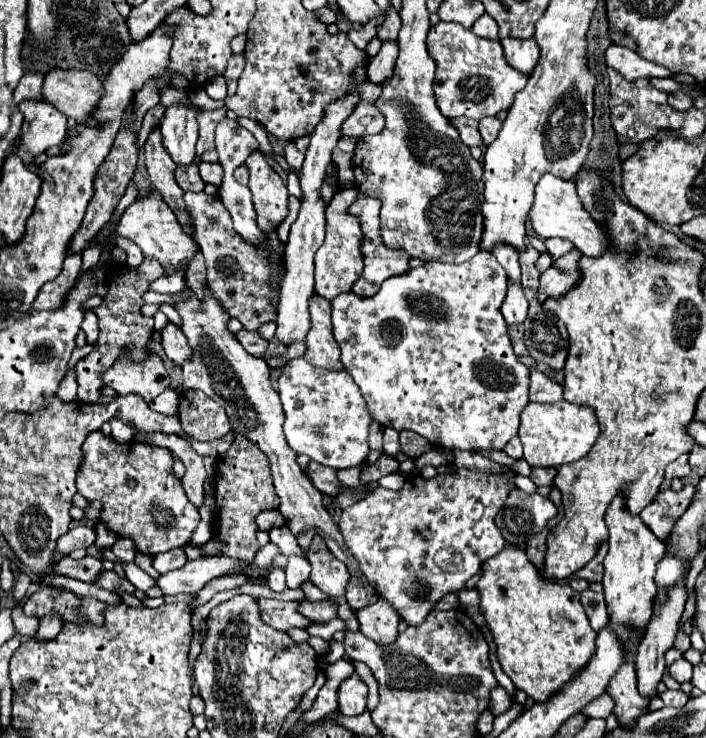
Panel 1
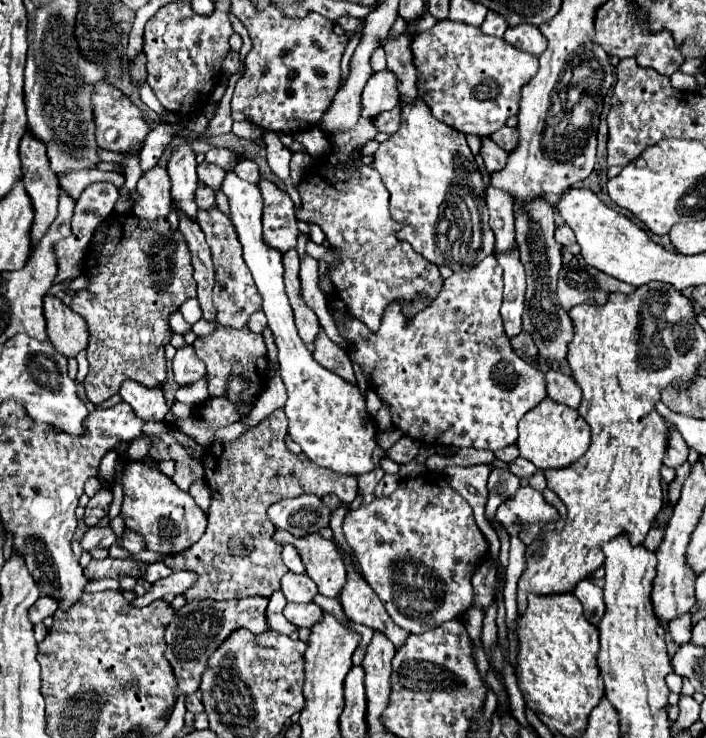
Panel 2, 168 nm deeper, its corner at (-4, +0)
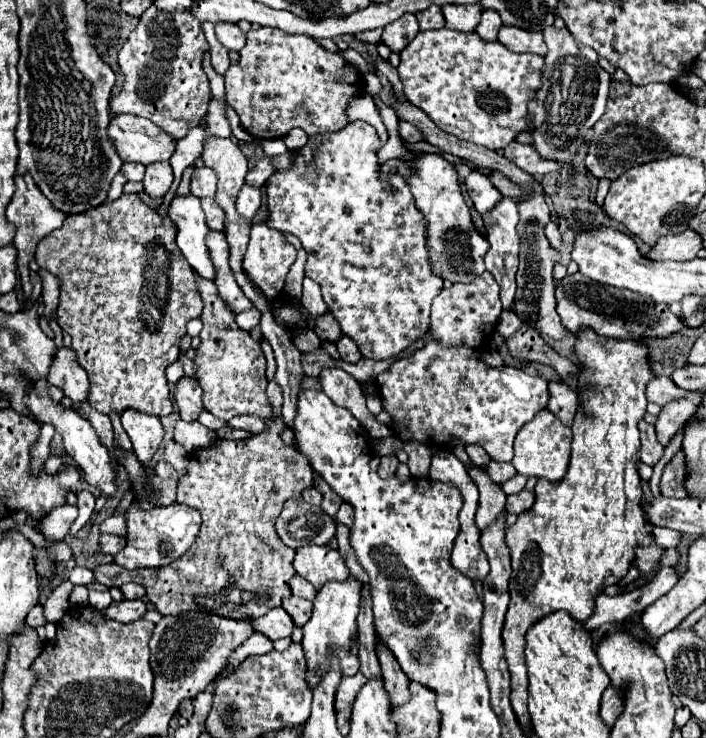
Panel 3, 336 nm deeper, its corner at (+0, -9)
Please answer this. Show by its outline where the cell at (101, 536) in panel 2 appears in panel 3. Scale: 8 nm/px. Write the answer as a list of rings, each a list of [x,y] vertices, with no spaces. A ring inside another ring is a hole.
[[[102,535],[100,537],[100,547],[104,553],[116,555],[118,551],[122,551],[126,545],[126,537],[118,537],[118,535]]]

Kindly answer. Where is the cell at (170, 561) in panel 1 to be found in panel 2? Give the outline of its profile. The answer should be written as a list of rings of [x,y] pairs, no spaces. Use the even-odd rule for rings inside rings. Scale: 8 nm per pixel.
[[[154,562],[154,564],[148,566],[148,570],[146,570],[146,574],[144,574],[142,578],[152,584],[152,582],[164,578],[164,576],[170,576],[170,574],[172,574],[172,568],[170,568],[170,566],[166,566],[166,564],[162,564],[162,562]]]

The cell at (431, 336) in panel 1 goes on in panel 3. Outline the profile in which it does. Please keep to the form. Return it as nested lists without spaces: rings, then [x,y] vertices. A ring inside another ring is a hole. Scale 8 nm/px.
[[[484,271],[472,283],[456,283],[444,289],[432,303],[432,323],[430,333],[438,339],[414,355],[396,361],[388,371],[378,375],[378,389],[382,393],[384,409],[392,417],[392,431],[402,441],[420,441],[426,445],[448,447],[450,437],[460,437],[464,445],[478,443],[494,461],[512,461],[512,443],[516,433],[524,423],[528,423],[538,411],[548,405],[548,383],[540,377],[530,377],[516,367],[488,367],[482,363],[482,349],[488,345],[496,319],[502,311],[500,307],[500,287],[492,273]]]

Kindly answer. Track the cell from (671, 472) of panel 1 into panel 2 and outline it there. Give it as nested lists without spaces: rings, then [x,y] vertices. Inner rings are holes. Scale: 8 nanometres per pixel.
[[[672,432],[670,442],[668,442],[668,450],[664,456],[664,466],[678,468],[684,462],[688,462],[688,444],[684,442],[684,438],[678,432]]]

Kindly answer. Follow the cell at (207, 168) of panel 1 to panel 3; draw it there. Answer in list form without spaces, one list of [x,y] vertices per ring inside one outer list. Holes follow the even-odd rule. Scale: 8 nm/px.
[[[196,167],[190,181],[190,191],[196,197],[214,197],[216,193],[216,173],[210,167]]]

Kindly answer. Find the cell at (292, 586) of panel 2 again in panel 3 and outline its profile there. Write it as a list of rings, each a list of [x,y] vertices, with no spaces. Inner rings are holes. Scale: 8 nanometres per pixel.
[[[288,597],[282,603],[282,609],[292,617],[296,627],[304,627],[308,623],[308,619],[312,617],[312,601],[300,599],[300,597]]]

